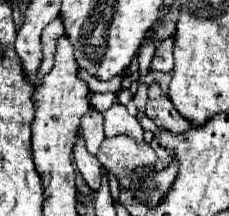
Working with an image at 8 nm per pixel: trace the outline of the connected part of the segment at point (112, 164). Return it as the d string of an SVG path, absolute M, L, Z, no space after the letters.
M129 136L105 138L99 154L99 162L113 172L125 186L129 186L129 176L137 166L153 166L157 156L147 144L135 144Z

